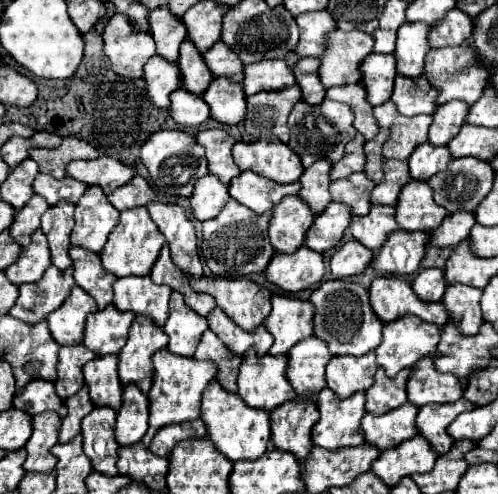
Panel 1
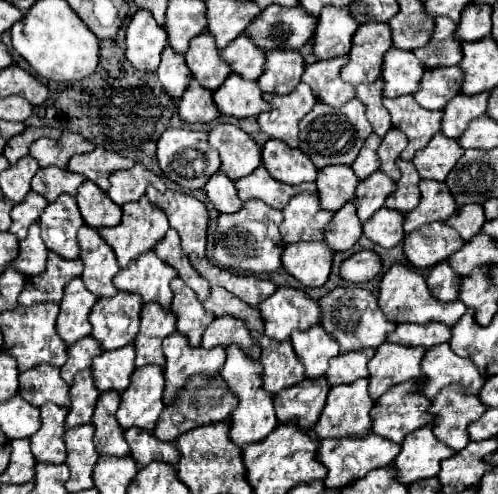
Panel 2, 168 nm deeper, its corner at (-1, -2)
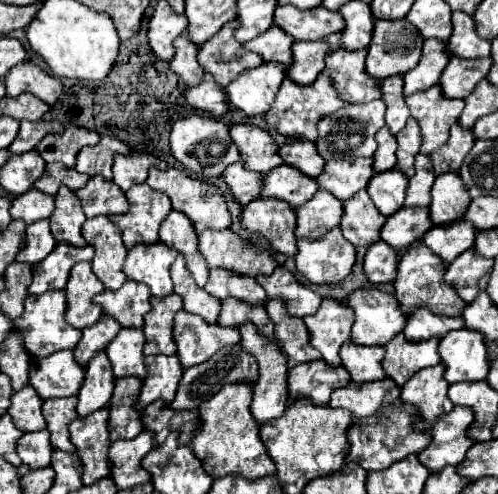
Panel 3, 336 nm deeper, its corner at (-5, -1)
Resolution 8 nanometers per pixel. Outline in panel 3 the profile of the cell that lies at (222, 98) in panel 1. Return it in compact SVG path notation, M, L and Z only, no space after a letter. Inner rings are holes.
M277 61L263 63L261 67L243 71L225 87L225 91L233 107L245 115L261 115L269 111L285 75L287 65Z

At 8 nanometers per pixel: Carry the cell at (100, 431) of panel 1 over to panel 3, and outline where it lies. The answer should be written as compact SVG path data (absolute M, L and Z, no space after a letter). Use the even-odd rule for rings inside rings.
M121 377L115 381L115 391L111 397L111 417L109 417L109 433L111 441L117 439L135 439L143 427L143 413L135 409L137 395L141 391L143 379L139 377Z

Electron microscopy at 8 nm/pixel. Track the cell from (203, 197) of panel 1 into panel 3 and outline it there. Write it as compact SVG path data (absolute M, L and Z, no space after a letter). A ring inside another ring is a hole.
M241 161L229 165L229 169L225 169L223 177L225 177L225 183L229 185L231 193L239 199L241 205L247 205L261 195L263 175L255 173L255 171L247 171Z

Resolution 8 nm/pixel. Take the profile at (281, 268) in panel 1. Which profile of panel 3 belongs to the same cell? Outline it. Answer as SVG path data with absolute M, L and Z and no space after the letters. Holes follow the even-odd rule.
M335 227L323 239L297 239L297 271L311 283L339 283L355 265L355 247Z

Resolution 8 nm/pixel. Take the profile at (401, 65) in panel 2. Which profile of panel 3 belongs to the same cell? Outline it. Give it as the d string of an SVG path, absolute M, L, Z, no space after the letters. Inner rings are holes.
M427 39L423 45L423 55L419 65L413 71L405 73L405 95L413 95L413 91L437 85L447 63L449 63L447 43L439 39Z

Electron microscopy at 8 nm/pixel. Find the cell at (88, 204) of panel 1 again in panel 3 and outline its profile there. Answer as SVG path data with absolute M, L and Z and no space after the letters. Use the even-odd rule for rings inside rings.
M101 175L91 177L89 183L75 195L81 199L87 217L119 215L125 213L129 207L121 187L117 187L113 181L105 181Z

